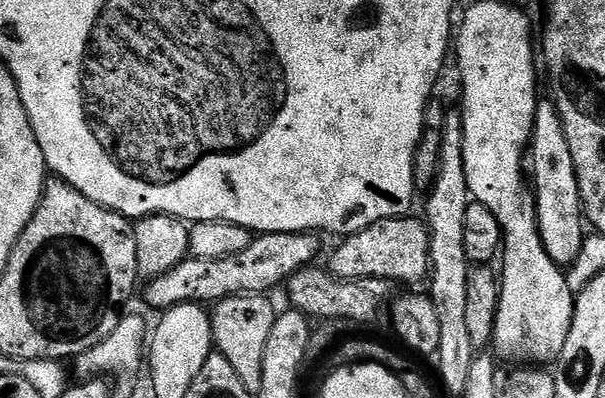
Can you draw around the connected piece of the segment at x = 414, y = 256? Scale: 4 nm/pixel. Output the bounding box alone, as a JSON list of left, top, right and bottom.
[331,217,430,282]

